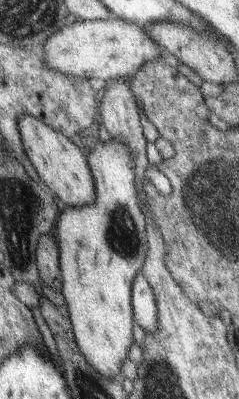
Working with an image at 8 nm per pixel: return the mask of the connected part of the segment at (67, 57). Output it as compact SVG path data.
M110 16L108 19L81 21L76 20L71 24L66 23L59 32L49 37L40 46L45 52L46 69L57 71L61 75L81 78L99 78L109 81L111 79L129 79L147 60L159 60L160 48L157 43L146 34L137 24Z

